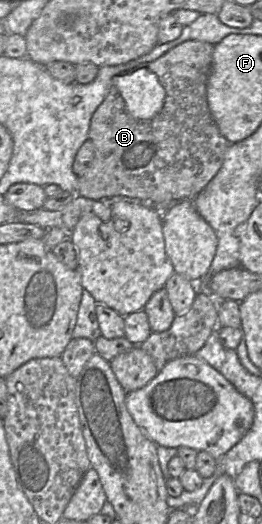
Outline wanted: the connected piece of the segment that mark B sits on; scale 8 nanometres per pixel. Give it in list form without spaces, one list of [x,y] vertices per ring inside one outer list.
[[[188,40],[172,48],[147,67],[134,68],[112,78],[112,86],[102,103],[93,113],[88,132],[88,139],[93,143],[95,152],[91,166],[86,173],[78,177],[77,194],[91,200],[104,200],[124,196],[153,206],[167,206],[184,199],[194,199],[220,170],[226,151],[230,146],[220,133],[212,118],[207,103],[207,80],[211,69],[214,46],[208,42]]]

